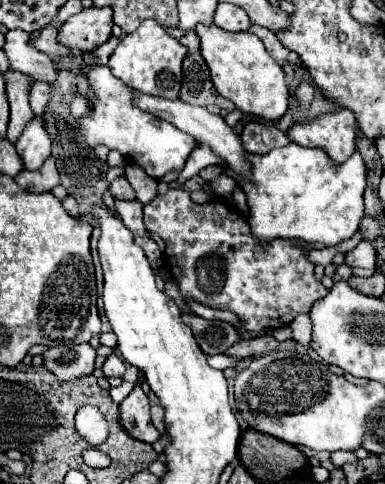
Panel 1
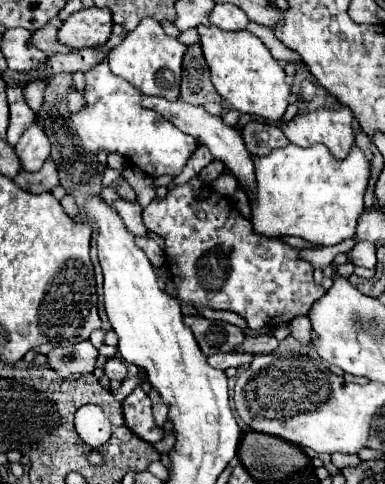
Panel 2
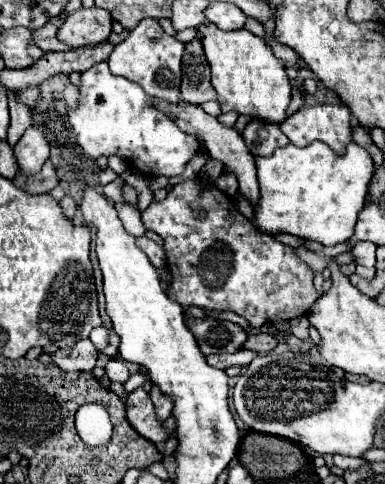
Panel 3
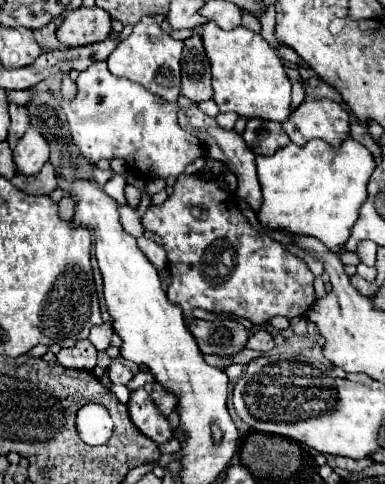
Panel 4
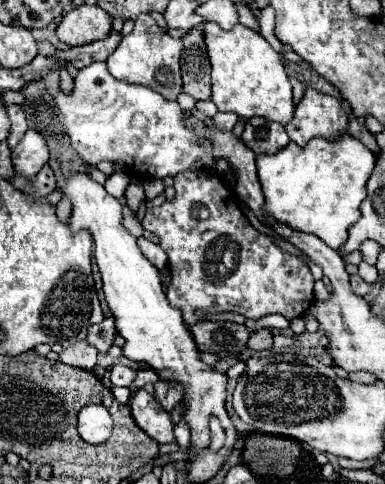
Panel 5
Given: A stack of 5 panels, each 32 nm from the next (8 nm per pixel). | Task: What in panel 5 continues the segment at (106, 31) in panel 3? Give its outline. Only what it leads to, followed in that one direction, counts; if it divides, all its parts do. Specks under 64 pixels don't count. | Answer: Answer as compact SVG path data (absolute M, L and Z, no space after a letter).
M82 4L64 14L62 22L56 28L58 40L68 46L88 44L100 38L106 38L112 30L112 18L98 4Z

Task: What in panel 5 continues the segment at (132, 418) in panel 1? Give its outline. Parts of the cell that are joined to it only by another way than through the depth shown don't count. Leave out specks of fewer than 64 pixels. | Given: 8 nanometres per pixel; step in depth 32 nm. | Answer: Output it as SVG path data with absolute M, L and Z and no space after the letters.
M140 388L132 396L130 410L132 410L136 424L158 444L170 444L176 440L174 438L174 420L170 416L170 412L164 412L164 408L160 408L160 404L156 404L154 396L148 394L146 390Z

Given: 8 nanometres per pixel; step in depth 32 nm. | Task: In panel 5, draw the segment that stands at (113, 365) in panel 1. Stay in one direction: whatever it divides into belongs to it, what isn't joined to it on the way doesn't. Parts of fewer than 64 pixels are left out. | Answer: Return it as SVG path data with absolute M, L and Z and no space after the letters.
M124 364L112 366L110 380L112 380L114 386L130 386L134 382L134 378L136 378L136 370L134 368L128 368Z

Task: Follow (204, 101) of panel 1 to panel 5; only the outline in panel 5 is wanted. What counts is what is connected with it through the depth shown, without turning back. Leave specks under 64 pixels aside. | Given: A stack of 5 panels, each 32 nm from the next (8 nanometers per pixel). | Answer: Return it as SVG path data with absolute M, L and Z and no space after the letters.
M192 28L182 36L182 82L184 92L196 100L210 98L210 58L204 42L204 32Z

